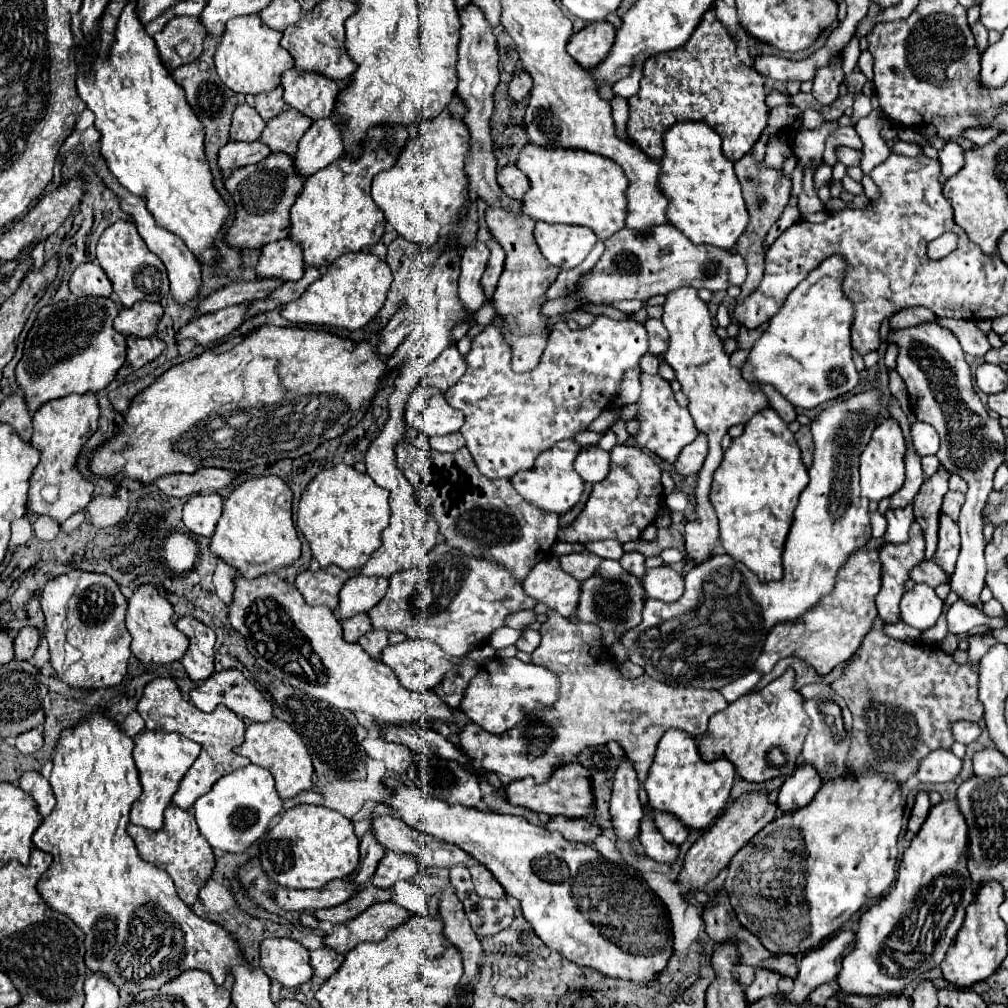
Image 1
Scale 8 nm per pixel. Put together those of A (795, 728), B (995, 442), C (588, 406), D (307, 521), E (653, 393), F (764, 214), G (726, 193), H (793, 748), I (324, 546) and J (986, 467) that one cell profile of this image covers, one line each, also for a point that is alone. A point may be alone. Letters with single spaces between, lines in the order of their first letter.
A H
B J
C
D I
E
F
G

